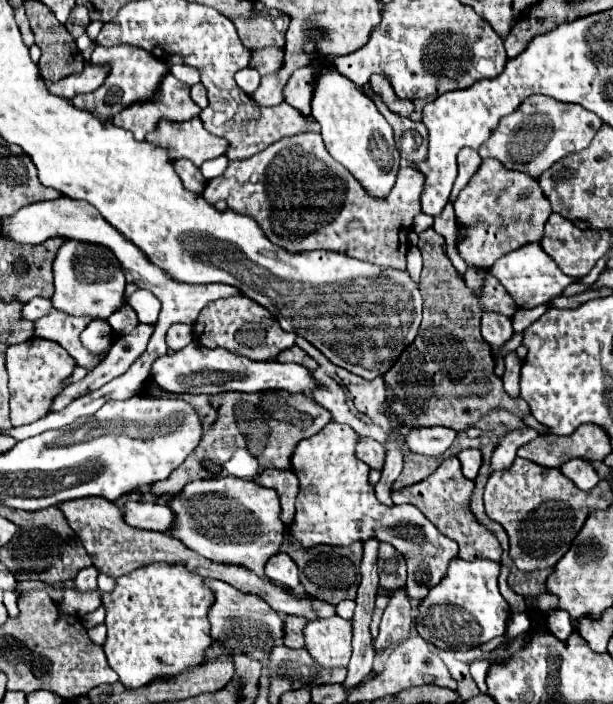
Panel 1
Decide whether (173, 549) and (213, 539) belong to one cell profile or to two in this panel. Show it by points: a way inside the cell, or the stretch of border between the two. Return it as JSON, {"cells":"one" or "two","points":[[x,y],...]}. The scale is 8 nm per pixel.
{"cells":"two","points":[[171,533],[175,538],[182,540],[187,548],[209,560],[213,560],[213,562],[242,567]]}

